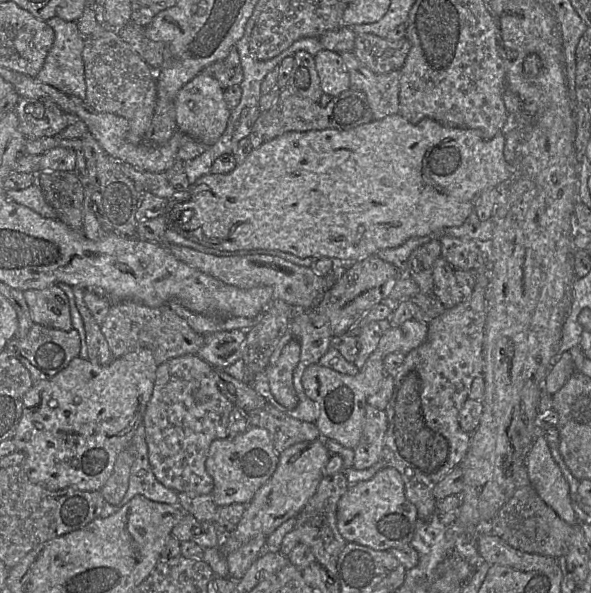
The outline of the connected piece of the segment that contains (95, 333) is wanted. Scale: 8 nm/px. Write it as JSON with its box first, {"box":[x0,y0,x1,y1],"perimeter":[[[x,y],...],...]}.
{"box":[73,287,114,365],"perimeter":[[[73,287],[73,290],[77,308],[84,321],[88,346],[88,359],[99,365],[107,365],[114,359],[114,357],[112,356],[108,342],[102,332],[101,324],[94,319],[84,302],[84,294],[86,290],[80,287]]]}

